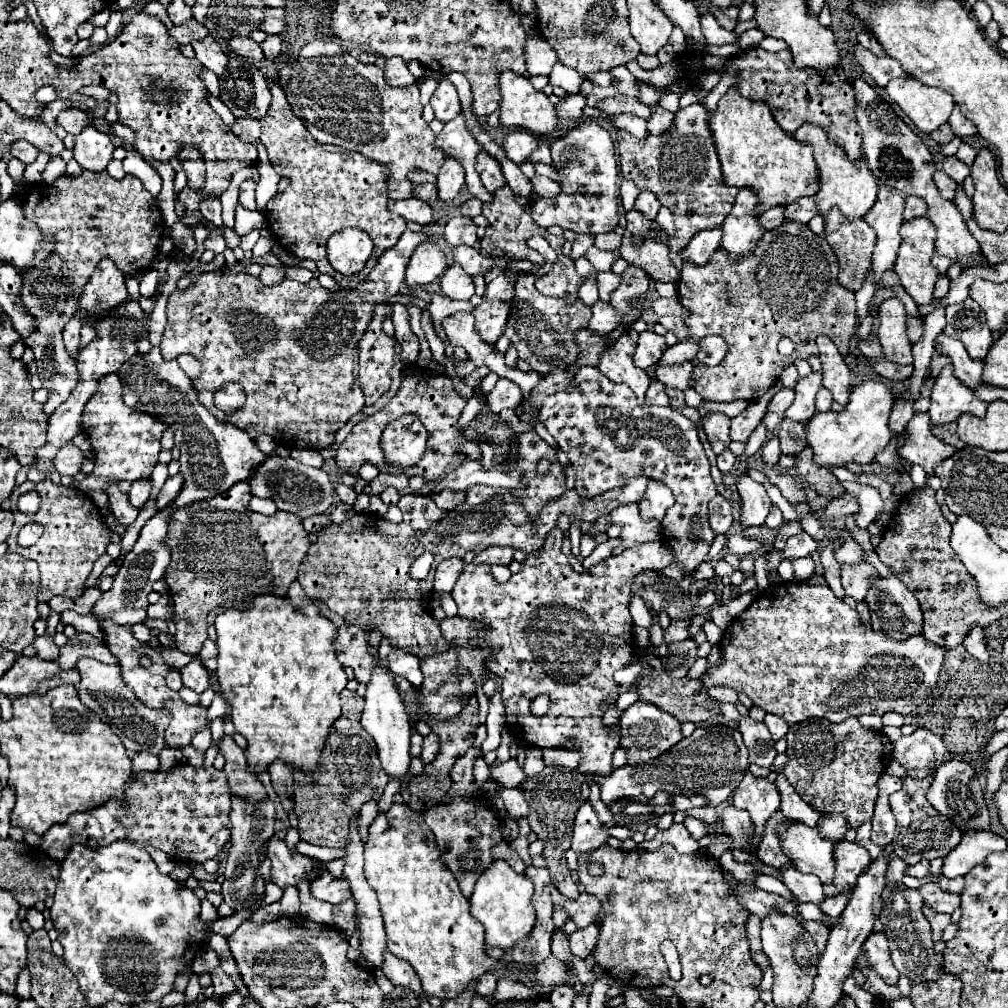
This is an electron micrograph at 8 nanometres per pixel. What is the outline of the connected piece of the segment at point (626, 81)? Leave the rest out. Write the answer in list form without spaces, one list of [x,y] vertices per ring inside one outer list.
[[[619,66],[619,68],[611,68],[611,86],[617,88],[619,94],[627,94],[627,96],[637,96],[639,94],[639,84],[633,82],[631,72],[627,70],[627,66]]]

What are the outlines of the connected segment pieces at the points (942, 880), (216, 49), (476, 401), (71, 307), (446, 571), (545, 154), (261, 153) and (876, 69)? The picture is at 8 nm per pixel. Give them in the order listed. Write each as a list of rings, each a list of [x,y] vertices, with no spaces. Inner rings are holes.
[[[939,876],[937,884],[939,884],[945,892],[955,892],[955,894],[961,894],[961,892],[963,892],[963,886],[965,886],[965,880],[963,880],[963,878],[949,880],[949,878],[945,878],[945,876]]]
[[[203,38],[199,42],[191,44],[195,50],[195,58],[209,70],[213,70],[217,76],[221,76],[227,68],[227,54],[221,50],[221,46],[211,38]]]
[[[483,394],[483,396],[481,397],[473,396],[471,399],[468,400],[457,424],[458,430],[460,432],[463,433],[465,431],[470,421],[476,416],[479,409],[483,405],[485,405],[486,402],[486,394]]]
[[[85,170],[77,178],[59,176],[53,184],[37,184],[37,182],[29,184],[27,194],[23,198],[23,214],[27,220],[35,222],[43,234],[47,234],[47,240],[51,240],[55,244],[53,252],[39,266],[35,266],[29,272],[19,270],[19,274],[23,278],[21,300],[23,300],[23,306],[27,306],[25,310],[35,318],[35,332],[29,338],[25,338],[23,342],[27,348],[33,350],[39,378],[43,382],[43,388],[49,392],[49,400],[43,406],[45,414],[53,414],[55,408],[61,406],[69,398],[69,394],[77,382],[75,360],[69,358],[69,354],[65,352],[65,346],[63,346],[63,328],[75,316],[81,290],[87,284],[87,280],[91,278],[93,268],[103,258],[111,258],[125,276],[151,270],[153,262],[159,256],[165,222],[157,208],[155,198],[143,188],[141,180],[137,180],[135,176],[129,176],[129,174],[123,180],[115,180],[107,172],[89,172],[89,170]]]
[[[457,558],[443,560],[437,566],[437,572],[435,572],[435,590],[437,592],[451,592],[463,570],[464,564],[463,560],[457,560]]]
[[[541,138],[539,140],[539,148],[529,156],[531,158],[531,162],[535,164],[535,162],[543,162],[543,164],[551,164],[551,152],[549,152],[549,146],[547,146],[547,142]]]
[[[261,142],[255,144],[258,150],[258,164],[260,181],[255,188],[255,197],[257,209],[260,212],[266,209],[268,201],[277,194],[278,183],[280,177],[275,174],[275,170],[271,170],[271,164],[269,162],[267,150],[263,150]]]
[[[857,44],[855,48],[855,58],[857,62],[863,66],[863,70],[877,82],[877,86],[885,88],[891,80],[899,78],[899,76],[907,76],[903,72],[903,68],[899,66],[899,62],[895,62],[891,56],[875,56],[869,50],[865,50],[863,46]]]

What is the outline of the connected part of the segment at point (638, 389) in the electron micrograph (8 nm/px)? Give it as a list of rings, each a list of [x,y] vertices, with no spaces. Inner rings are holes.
[[[627,330],[623,336],[619,336],[619,340],[601,354],[601,362],[597,368],[611,382],[627,384],[639,398],[639,404],[645,404],[645,392],[647,392],[647,386],[651,384],[651,378],[645,370],[633,364],[637,338],[639,334],[635,330]]]

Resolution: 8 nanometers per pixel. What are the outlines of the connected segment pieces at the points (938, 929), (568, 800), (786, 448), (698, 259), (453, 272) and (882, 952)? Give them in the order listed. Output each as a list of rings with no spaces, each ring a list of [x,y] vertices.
[[[923,904],[923,914],[925,914],[925,916],[927,916],[927,920],[931,922],[933,940],[939,940],[939,938],[941,938],[943,928],[951,922],[951,916],[947,916],[947,914],[939,914],[939,912],[931,910],[931,906],[927,906],[927,904]]]
[[[545,766],[541,774],[525,778],[519,788],[525,792],[525,798],[527,798],[527,804],[531,810],[529,826],[537,834],[537,838],[545,844],[543,856],[547,860],[547,870],[551,872],[551,880],[565,898],[575,900],[579,896],[579,890],[567,868],[565,852],[571,846],[571,826],[575,820],[575,812],[589,798],[587,778],[577,770],[569,770],[569,768],[561,768],[561,766]]]
[[[785,418],[779,428],[777,428],[777,438],[781,440],[781,450],[783,454],[791,454],[795,456],[797,450],[803,450],[803,444],[807,444],[805,438],[805,426],[799,422],[793,422],[789,418]]]
[[[721,228],[703,230],[691,238],[691,242],[681,250],[681,260],[691,262],[695,266],[705,266],[709,256],[719,248],[721,242]]]
[[[451,264],[443,272],[439,284],[443,296],[447,296],[449,300],[469,300],[475,294],[475,284],[471,276],[465,274],[459,264]]]
[[[883,932],[879,934],[871,934],[867,938],[867,942],[863,944],[863,954],[867,954],[871,966],[875,966],[875,970],[883,976],[883,980],[886,984],[896,985],[899,979],[899,972],[895,966],[893,966],[893,960],[891,960],[891,954],[889,954],[889,948],[887,948],[887,938]]]

